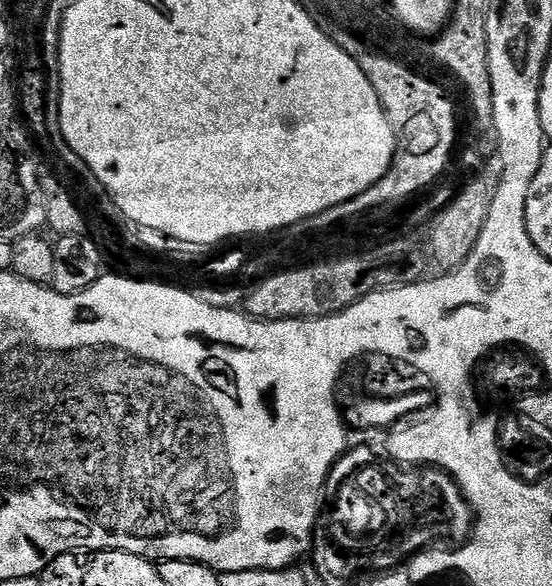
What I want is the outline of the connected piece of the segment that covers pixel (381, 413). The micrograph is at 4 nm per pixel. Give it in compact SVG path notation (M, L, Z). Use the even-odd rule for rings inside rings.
M362 347L352 351L342 364L342 378L330 391L337 418L346 418L348 426L366 426L377 421L382 426L408 426L410 414L416 410L432 410L434 403L422 390L410 397L410 376L400 376L398 370L390 370L380 350Z

